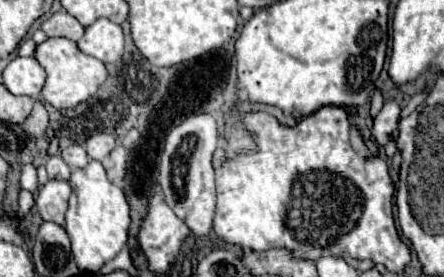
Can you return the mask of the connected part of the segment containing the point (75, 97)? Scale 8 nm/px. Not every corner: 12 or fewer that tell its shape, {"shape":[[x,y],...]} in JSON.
{"shape":[[50,37],[34,57],[46,69],[42,99],[76,107],[106,81],[100,59]]}

